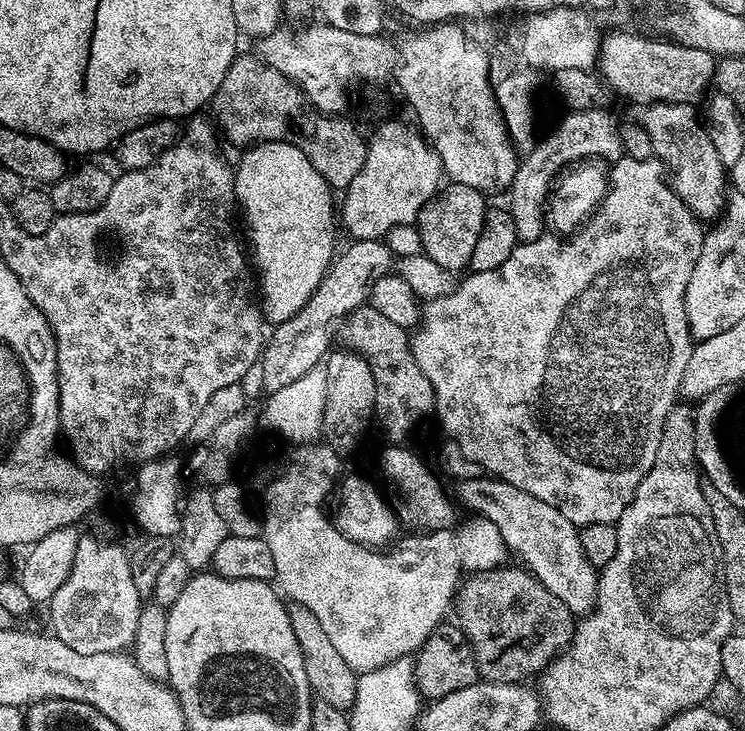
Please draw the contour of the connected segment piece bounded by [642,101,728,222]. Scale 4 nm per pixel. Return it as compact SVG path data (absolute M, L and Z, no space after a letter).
M660 101L645 109L642 123L654 145L655 157L669 169L675 169L673 174L671 171L670 183L676 196L697 219L710 222L717 219L726 206L724 188L727 189L728 176L707 127L701 119L698 120L694 109L692 104Z

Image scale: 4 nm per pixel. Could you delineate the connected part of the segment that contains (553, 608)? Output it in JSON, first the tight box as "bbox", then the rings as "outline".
{"bbox":[454,567,574,684],"outline":[[[508,567],[469,575],[469,580],[467,577],[459,585],[454,597],[454,616],[456,612],[458,627],[463,630],[468,646],[476,656],[476,671],[490,684],[518,684],[527,681],[527,676],[535,677],[543,672],[568,647],[574,631],[572,611],[562,598],[554,598],[554,594],[523,567]]]}

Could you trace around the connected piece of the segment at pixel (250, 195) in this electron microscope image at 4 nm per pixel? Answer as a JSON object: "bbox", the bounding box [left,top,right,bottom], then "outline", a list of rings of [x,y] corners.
{"bbox":[234,142,337,325],"outline":[[[287,142],[257,144],[245,152],[248,153],[245,154],[244,161],[241,162],[240,168],[238,164],[234,172],[236,195],[242,216],[244,212],[244,220],[248,223],[248,240],[252,243],[250,256],[258,273],[262,312],[269,321],[272,319],[273,325],[278,325],[304,309],[308,299],[316,293],[322,278],[332,267],[334,253],[337,251],[336,224],[332,221],[334,192],[298,146]]]}

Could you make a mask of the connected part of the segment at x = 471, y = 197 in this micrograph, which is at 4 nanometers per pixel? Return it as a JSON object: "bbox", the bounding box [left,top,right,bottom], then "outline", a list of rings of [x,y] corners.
{"bbox":[420,183,486,274],"outline":[[[449,183],[447,187],[429,200],[420,212],[420,244],[424,247],[421,248],[423,255],[438,262],[438,266],[442,266],[447,272],[460,274],[471,265],[474,246],[478,246],[478,238],[484,225],[486,196],[485,193],[471,189],[470,186]]]}

